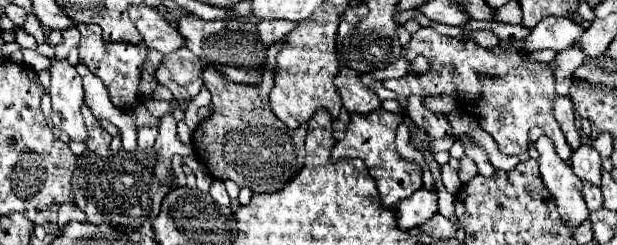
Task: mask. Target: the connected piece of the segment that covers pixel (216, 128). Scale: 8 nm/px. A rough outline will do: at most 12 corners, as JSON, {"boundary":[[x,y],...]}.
{"boundary":[[203,71],[213,113],[193,133],[215,179],[255,193],[289,183],[307,125],[271,111],[263,83]]}

